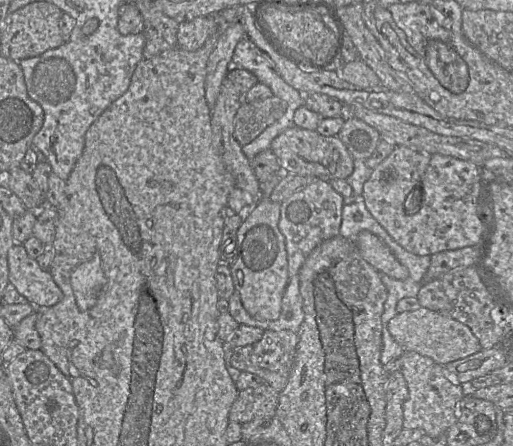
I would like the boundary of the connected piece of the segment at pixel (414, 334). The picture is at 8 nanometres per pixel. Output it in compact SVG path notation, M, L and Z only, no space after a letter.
M423 307L413 311L397 313L390 320L388 329L391 336L404 351L412 351L427 356L442 366L467 358L482 349L478 338L468 326Z

